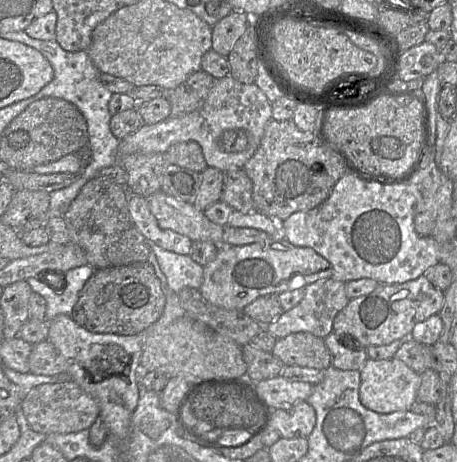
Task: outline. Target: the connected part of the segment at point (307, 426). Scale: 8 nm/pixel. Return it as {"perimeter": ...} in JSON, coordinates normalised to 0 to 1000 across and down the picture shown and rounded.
{"perimeter":[[[654,868],[632,885],[600,885],[586,924],[604,931],[615,948],[672,948],[691,918],[689,885],[672,868]]]}

